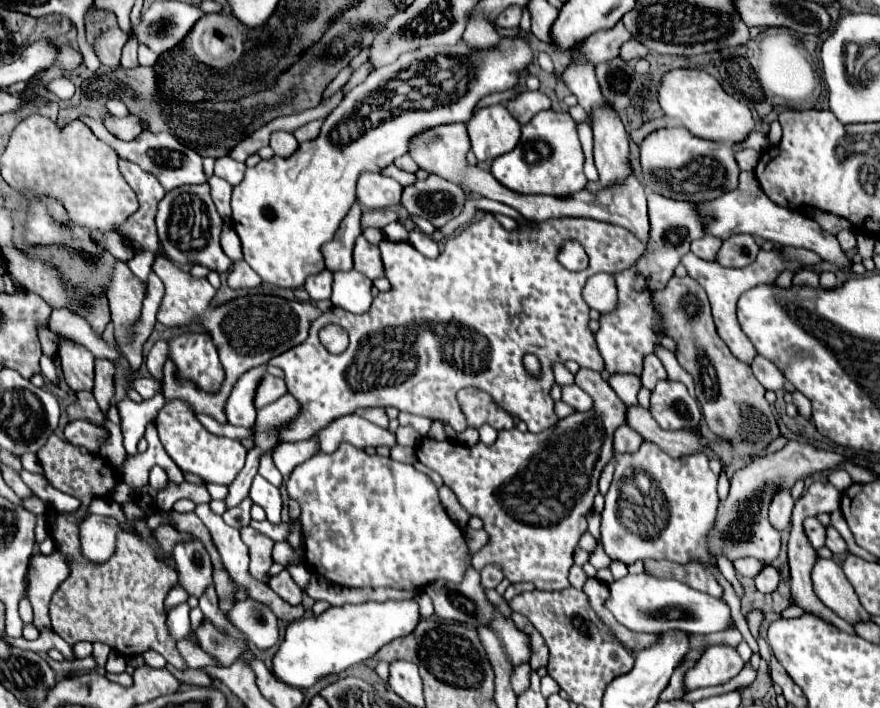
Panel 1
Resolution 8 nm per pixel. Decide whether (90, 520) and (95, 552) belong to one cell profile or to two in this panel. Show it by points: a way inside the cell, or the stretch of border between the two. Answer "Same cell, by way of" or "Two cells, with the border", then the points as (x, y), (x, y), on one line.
Same cell, by way of (89, 536)

